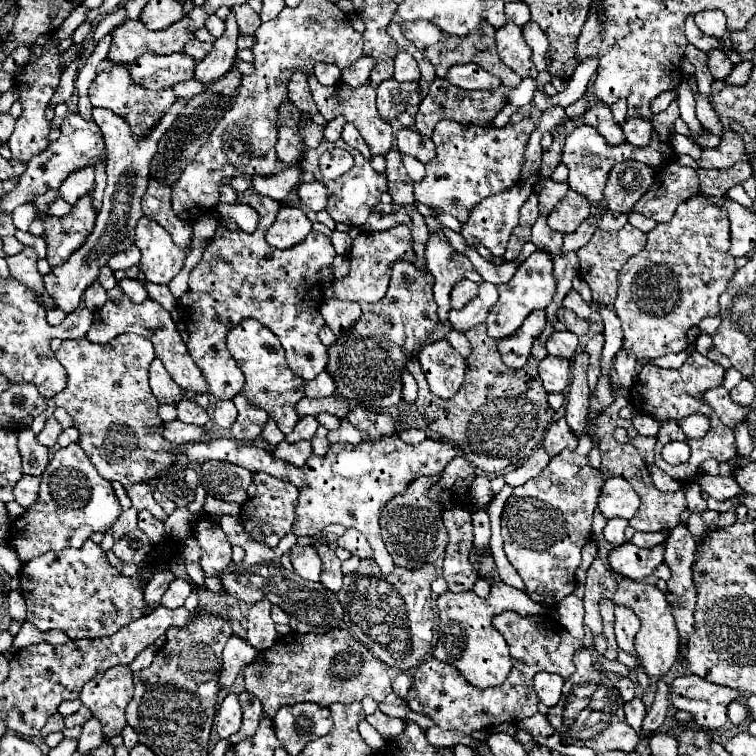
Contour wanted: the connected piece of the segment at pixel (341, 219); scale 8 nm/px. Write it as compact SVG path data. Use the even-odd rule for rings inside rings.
M339 139L339 141L335 141L335 143L323 141L323 143L321 143L321 147L311 149L311 151L307 153L307 159L301 163L301 167L303 167L303 171L311 171L311 173L317 177L317 181L321 181L321 183L325 183L325 185L327 185L327 189L329 189L327 213L331 215L331 219L333 219L335 223L363 225L363 223L367 221L367 217L369 217L371 209L379 203L381 195L387 191L387 177L385 177L385 175L379 175L379 173L371 167L371 163L369 163L369 161L367 161L367 159L357 151L357 149L351 149L351 147L349 147L347 143L343 143L341 139ZM333 147L339 147L339 149L349 151L349 153L353 155L353 159L355 159L355 165L351 167L351 171L349 171L349 173L341 175L341 177L339 177L339 179L335 179L335 181L329 181L329 179L325 179L325 177L321 175L321 171L319 171L319 155L323 155L327 149L333 149Z

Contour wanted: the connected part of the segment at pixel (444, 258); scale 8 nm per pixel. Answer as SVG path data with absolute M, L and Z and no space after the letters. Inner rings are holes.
M443 233L431 235L427 241L427 269L433 275L433 297L437 303L439 323L447 323L447 315L451 311L451 291L461 279L483 281L483 277L473 269L471 261L459 255L447 241Z

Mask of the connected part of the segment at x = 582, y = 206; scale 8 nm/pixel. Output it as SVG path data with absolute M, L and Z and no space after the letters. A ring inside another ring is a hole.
M567 191L567 195L549 213L547 225L553 231L567 235L567 233L573 233L589 215L591 215L589 201L581 195L577 195L575 191Z

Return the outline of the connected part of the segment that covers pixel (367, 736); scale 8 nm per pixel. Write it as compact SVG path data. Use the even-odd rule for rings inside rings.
M361 721L361 723L359 723L359 733L361 733L363 741L365 741L373 751L379 751L381 747L385 747L385 739L383 739L367 721Z

